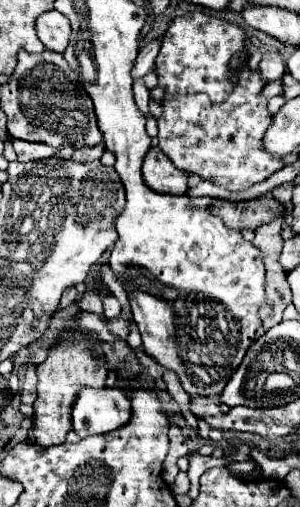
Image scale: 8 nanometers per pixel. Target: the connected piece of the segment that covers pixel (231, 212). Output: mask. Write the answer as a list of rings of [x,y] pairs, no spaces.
[[[268,192],[256,200],[248,202],[230,202],[230,200],[218,200],[212,210],[226,220],[228,226],[242,230],[242,228],[258,228],[260,222],[268,222],[274,216],[284,212],[284,206]]]

